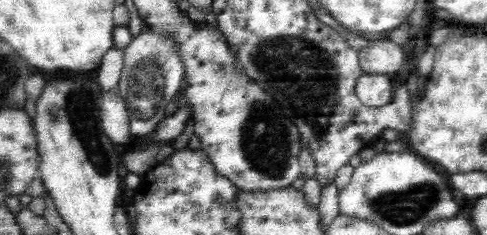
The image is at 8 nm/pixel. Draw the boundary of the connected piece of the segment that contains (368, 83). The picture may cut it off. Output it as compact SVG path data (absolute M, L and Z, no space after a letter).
M362 74L355 83L355 94L363 106L378 108L393 100L392 81L386 74Z

